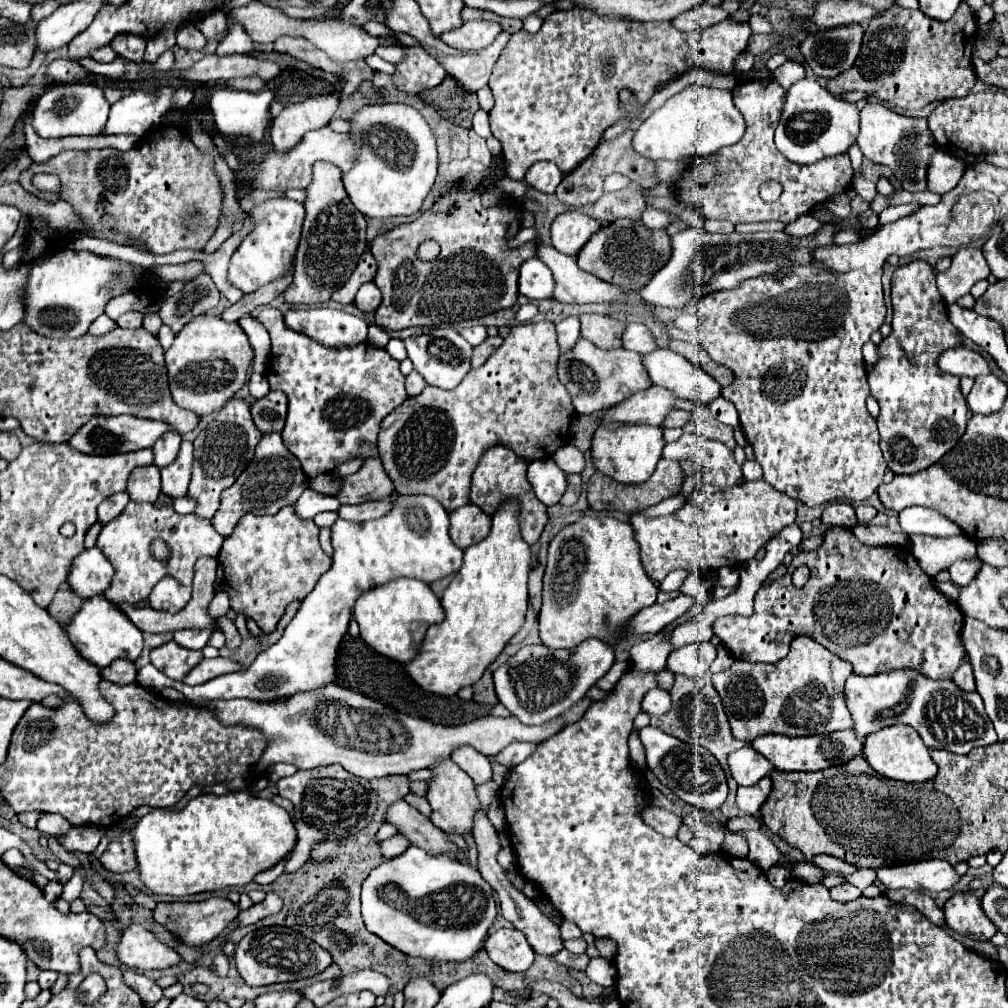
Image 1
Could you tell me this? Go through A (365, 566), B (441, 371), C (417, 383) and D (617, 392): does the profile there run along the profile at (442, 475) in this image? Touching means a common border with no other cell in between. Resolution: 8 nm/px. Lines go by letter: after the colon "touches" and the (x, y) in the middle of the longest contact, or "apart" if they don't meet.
A: touches (427, 495)
B: touches (454, 387)
C: touches (418, 393)
D: touches (563, 384)

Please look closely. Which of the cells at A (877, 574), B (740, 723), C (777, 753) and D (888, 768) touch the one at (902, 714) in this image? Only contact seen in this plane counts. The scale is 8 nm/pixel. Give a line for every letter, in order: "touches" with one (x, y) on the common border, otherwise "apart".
A: touches (903, 667)
B: touches (846, 703)
C: touches (857, 736)
D: touches (901, 723)

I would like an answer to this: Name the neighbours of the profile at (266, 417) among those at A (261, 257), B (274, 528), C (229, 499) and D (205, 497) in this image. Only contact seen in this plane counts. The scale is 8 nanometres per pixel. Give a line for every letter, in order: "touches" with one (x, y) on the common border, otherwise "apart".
A: apart
B: apart
C: touches (271, 432)
D: touches (253, 418)

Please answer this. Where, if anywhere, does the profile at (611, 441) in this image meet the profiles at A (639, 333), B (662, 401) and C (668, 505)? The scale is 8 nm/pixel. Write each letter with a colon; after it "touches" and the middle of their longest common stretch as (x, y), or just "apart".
A: apart
B: touches (631, 423)
C: apart

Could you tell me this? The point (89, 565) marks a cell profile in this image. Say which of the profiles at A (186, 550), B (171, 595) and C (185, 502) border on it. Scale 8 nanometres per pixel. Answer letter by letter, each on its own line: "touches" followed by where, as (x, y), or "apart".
A: touches (110, 562)
B: apart
C: apart

